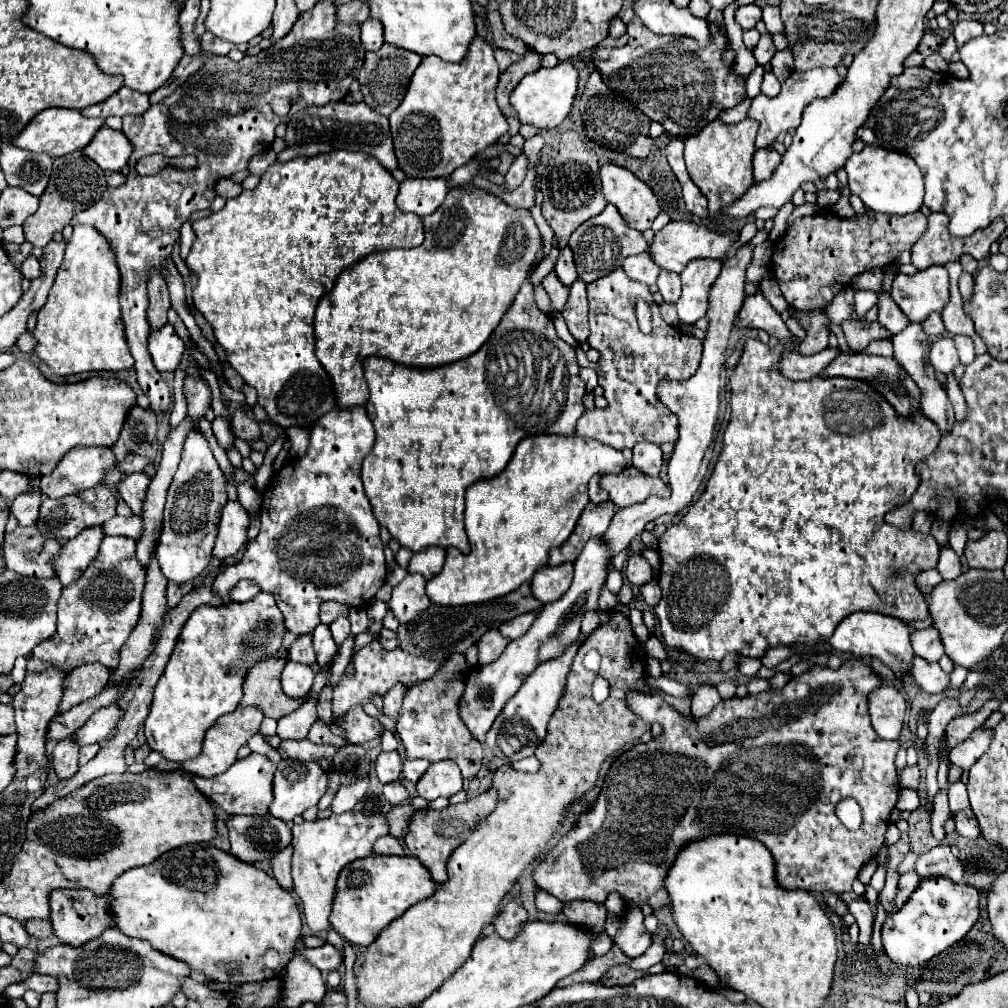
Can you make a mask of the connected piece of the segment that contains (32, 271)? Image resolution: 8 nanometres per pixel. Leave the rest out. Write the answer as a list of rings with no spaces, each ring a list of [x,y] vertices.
[[[29,256],[29,258],[23,262],[21,272],[23,272],[23,276],[25,276],[27,280],[35,280],[35,278],[41,274],[41,270],[39,270],[39,260],[37,260],[35,256]]]

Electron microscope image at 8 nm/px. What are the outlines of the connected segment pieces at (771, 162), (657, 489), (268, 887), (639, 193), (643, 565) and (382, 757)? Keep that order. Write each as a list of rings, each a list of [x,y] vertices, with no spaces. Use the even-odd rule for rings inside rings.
[[[761,148],[753,156],[753,178],[755,180],[765,180],[773,174],[775,166],[781,162],[781,154],[769,148]]]
[[[633,466],[625,468],[619,474],[601,476],[599,484],[603,490],[609,492],[609,498],[617,508],[643,502],[653,494],[659,498],[667,498],[671,492],[669,486],[659,476],[647,476]]]
[[[209,842],[173,848],[147,866],[131,868],[131,872],[115,880],[109,894],[113,896],[111,910],[115,924],[123,934],[147,940],[159,952],[191,964],[193,970],[203,972],[215,982],[263,982],[281,974],[301,938],[301,914],[291,892],[283,890],[265,870],[243,864],[243,860]]]
[[[601,166],[603,196],[607,202],[617,206],[629,228],[645,232],[661,212],[661,202],[653,190],[641,182],[635,174],[621,166]]]
[[[637,552],[637,554],[631,554],[629,560],[627,560],[627,566],[625,566],[625,578],[631,586],[635,588],[641,588],[643,584],[651,582],[653,580],[653,574],[651,574],[651,568],[647,564],[647,560]]]
[[[397,750],[381,752],[375,760],[375,772],[377,772],[377,778],[381,780],[381,784],[389,784],[389,782],[399,780],[401,768],[403,768],[403,762],[401,762]]]

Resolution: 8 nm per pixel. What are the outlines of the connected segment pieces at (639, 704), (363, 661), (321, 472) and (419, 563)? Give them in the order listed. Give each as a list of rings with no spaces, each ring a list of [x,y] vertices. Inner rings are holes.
[[[849,658],[839,670],[815,666],[811,672],[793,676],[781,690],[721,700],[703,718],[679,714],[661,696],[629,692],[631,710],[641,720],[659,722],[663,734],[645,744],[635,744],[611,764],[595,802],[579,814],[573,828],[533,870],[535,884],[561,902],[591,900],[601,904],[609,892],[619,892],[621,898],[629,898],[635,904],[647,902],[653,910],[659,910],[671,904],[665,878],[687,842],[713,834],[737,834],[755,838],[773,852],[775,880],[781,888],[851,892],[859,868],[873,860],[883,846],[889,814],[899,796],[899,780],[893,766],[899,742],[883,740],[871,728],[867,716],[867,694],[879,686],[881,678],[863,660]],[[723,724],[735,726],[723,730]],[[711,756],[715,760],[723,758],[723,764],[715,766],[715,770],[711,768]],[[845,796],[853,796],[863,810],[863,824],[855,832],[847,830],[835,816],[835,804]]]
[[[371,642],[371,644],[363,646],[355,654],[353,664],[355,664],[355,676],[353,678],[343,676],[339,686],[333,690],[333,714],[335,716],[343,716],[351,706],[369,700],[373,694],[383,696],[397,682],[411,686],[415,682],[423,682],[423,680],[431,678],[441,668],[441,664],[435,664],[435,662],[409,662],[407,652],[403,652],[403,650],[389,652],[379,642]]]
[[[357,406],[357,408],[349,408],[349,410],[331,410],[327,416],[323,416],[323,420],[317,420],[317,424],[313,426],[311,430],[311,442],[309,442],[309,448],[307,448],[307,454],[303,458],[293,458],[289,460],[273,478],[273,482],[269,484],[269,488],[265,490],[265,496],[263,496],[263,506],[261,506],[261,532],[255,540],[251,540],[247,544],[247,552],[243,556],[243,560],[231,568],[227,568],[221,576],[215,578],[215,584],[213,584],[213,591],[217,593],[222,600],[222,604],[232,602],[229,591],[233,584],[237,584],[239,580],[251,580],[255,584],[259,584],[261,590],[267,590],[269,594],[273,594],[275,598],[278,598],[278,607],[285,616],[285,626],[289,632],[293,634],[309,634],[313,632],[313,628],[319,624],[319,604],[325,602],[325,600],[339,600],[347,606],[355,606],[355,608],[363,608],[375,594],[377,590],[381,588],[381,584],[385,582],[385,556],[383,556],[383,544],[379,540],[379,524],[371,512],[371,504],[367,500],[367,494],[363,490],[363,484],[361,484],[361,464],[363,464],[363,458],[367,456],[367,450],[371,450],[371,444],[375,442],[375,432],[373,432],[373,424],[365,412],[363,406]]]
[[[425,548],[423,552],[413,554],[407,572],[409,574],[423,574],[425,580],[439,574],[445,562],[445,548]]]

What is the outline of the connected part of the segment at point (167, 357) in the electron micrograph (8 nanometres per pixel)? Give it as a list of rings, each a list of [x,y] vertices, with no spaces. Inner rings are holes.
[[[165,324],[159,330],[151,330],[149,334],[149,352],[153,358],[153,364],[159,372],[163,370],[175,370],[185,346],[179,334],[171,324]]]

